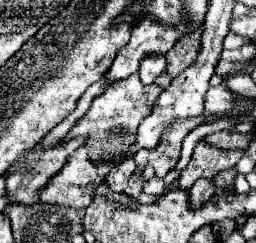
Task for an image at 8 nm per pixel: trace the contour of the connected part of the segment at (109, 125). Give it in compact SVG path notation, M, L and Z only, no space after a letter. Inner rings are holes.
M138 73L130 75L128 79L122 79L122 81L116 81L112 83L102 95L98 95L94 101L92 101L92 107L90 111L84 115L84 119L80 119L72 131L64 137L64 141L70 141L70 139L76 139L76 137L88 137L86 145L90 149L90 157L96 161L96 163L110 163L110 161L116 161L120 159L122 153L128 151L128 147L134 143L136 139L136 129L140 125L140 121L150 115L152 111L152 105L154 105L154 99L158 99L158 95L162 93L164 89L156 83L152 85L144 85L138 77Z

